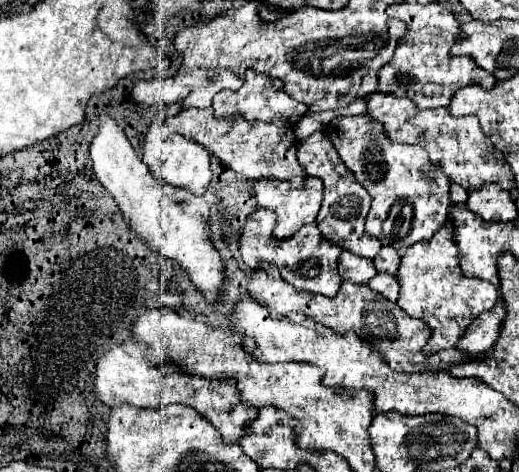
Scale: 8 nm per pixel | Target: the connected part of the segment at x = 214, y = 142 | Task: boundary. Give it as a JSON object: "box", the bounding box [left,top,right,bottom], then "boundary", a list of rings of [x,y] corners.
{"box":[166,107,306,183],"boundary":[[[196,107],[182,109],[178,115],[166,117],[166,125],[170,125],[182,137],[204,145],[216,159],[246,179],[280,179],[298,183],[302,177],[306,177],[302,175],[302,167],[296,159],[296,135],[290,127],[278,127],[272,123],[246,123],[242,119],[220,121],[210,109]]]}

